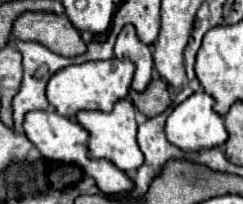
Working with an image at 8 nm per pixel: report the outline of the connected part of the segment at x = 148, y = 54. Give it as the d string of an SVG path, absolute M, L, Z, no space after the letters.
M126 25L120 31L120 35L116 39L116 45L114 45L114 57L116 59L128 59L136 65L132 89L144 91L146 83L150 83L150 79L152 79L152 69L154 69L152 49L136 37L136 31L134 31L132 25Z

